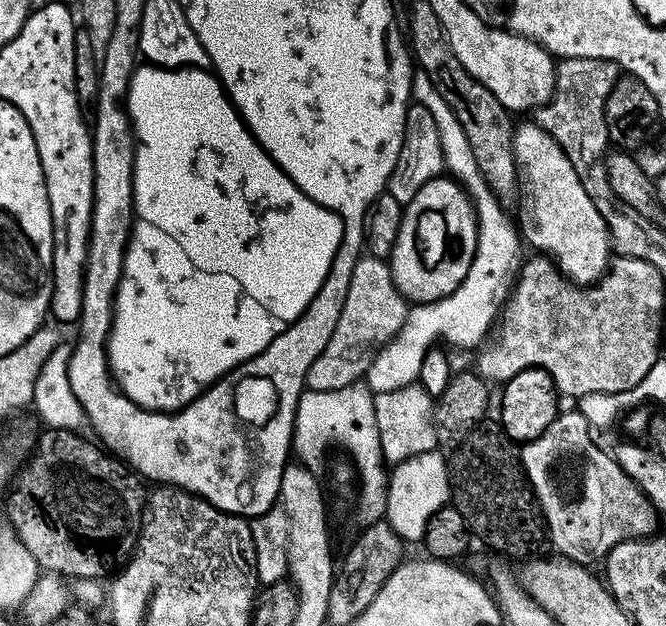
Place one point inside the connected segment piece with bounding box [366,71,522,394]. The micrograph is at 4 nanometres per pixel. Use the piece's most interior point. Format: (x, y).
(462, 318)

